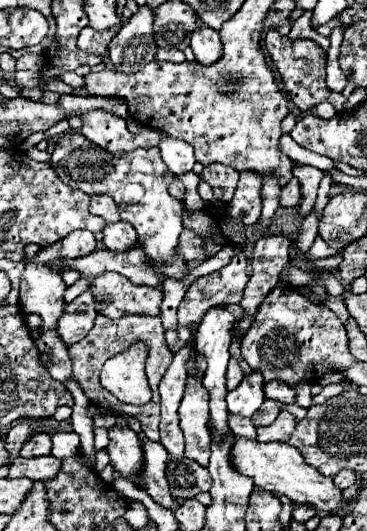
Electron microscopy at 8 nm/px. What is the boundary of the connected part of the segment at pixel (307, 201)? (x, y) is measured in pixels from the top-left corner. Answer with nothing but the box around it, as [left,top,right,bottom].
[294,165,322,217]

